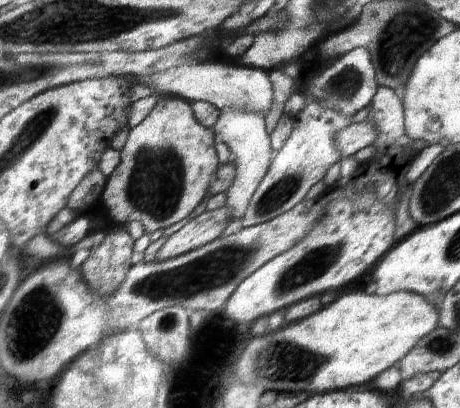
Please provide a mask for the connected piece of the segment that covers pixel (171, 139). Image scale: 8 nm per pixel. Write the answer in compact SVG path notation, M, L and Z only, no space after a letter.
M161 97L147 118L132 128L121 163L109 176L102 199L109 210L109 222L141 222L149 234L155 234L189 218L207 198L211 176L218 171L215 141L213 130L197 120L192 102Z

